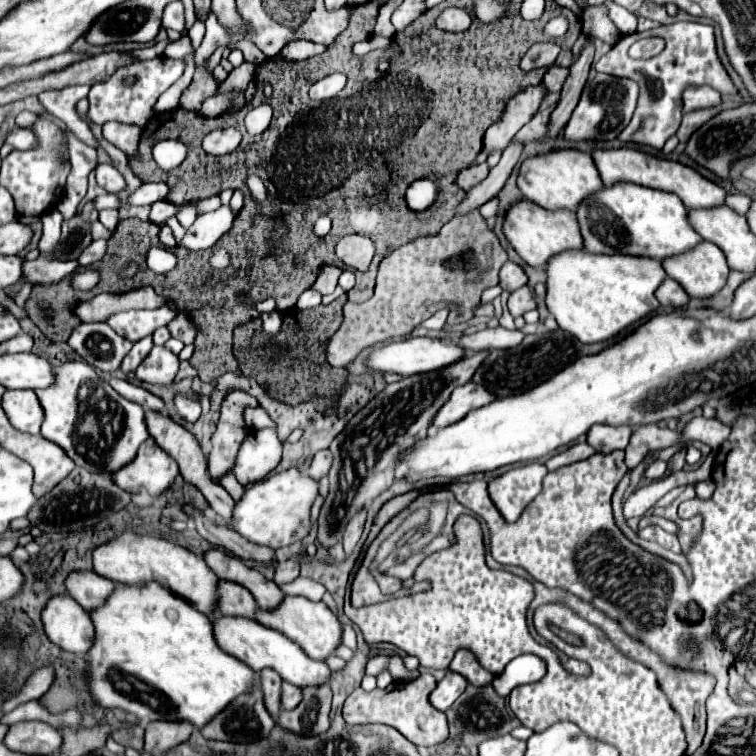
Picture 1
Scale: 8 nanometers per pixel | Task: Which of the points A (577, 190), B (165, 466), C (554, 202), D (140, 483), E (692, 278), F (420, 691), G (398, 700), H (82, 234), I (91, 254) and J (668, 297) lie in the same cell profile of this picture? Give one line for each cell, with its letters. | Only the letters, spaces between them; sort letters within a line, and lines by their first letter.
A C
B D
E
F G
H
I
J

